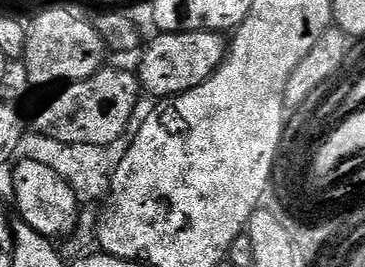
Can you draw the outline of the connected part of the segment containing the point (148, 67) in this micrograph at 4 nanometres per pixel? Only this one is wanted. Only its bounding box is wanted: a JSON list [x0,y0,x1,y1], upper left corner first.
[138,31,230,101]

